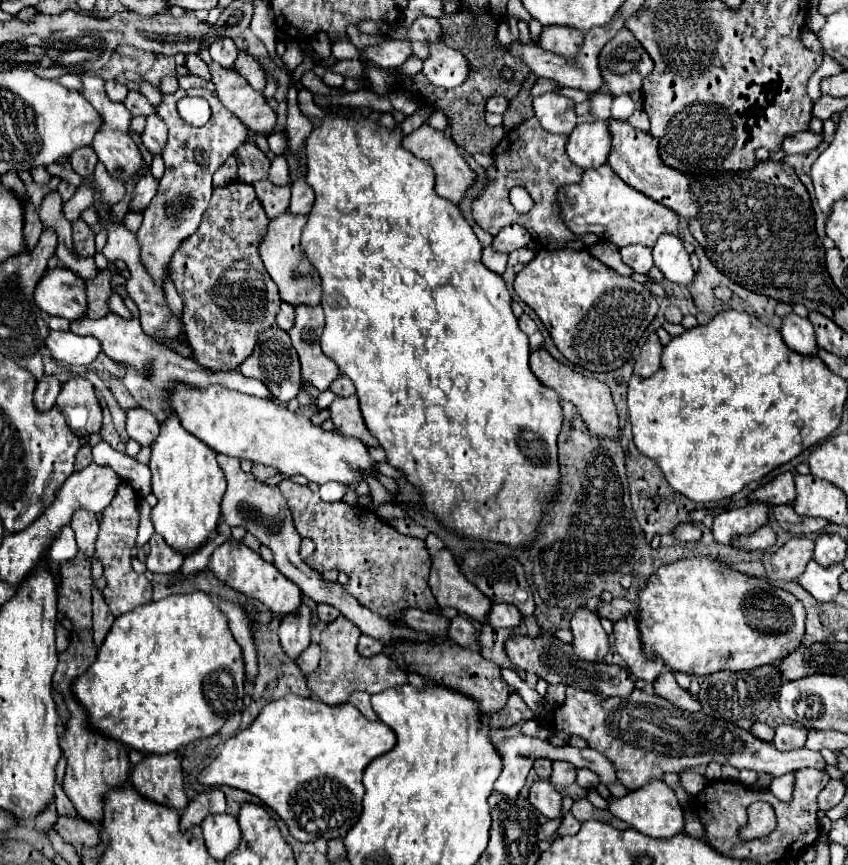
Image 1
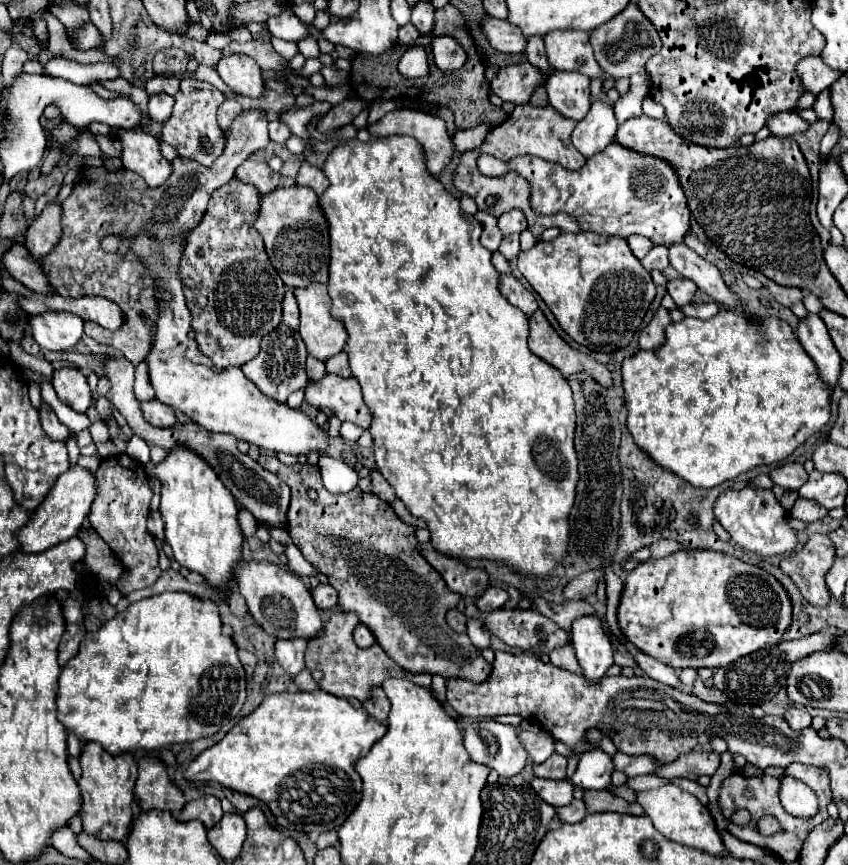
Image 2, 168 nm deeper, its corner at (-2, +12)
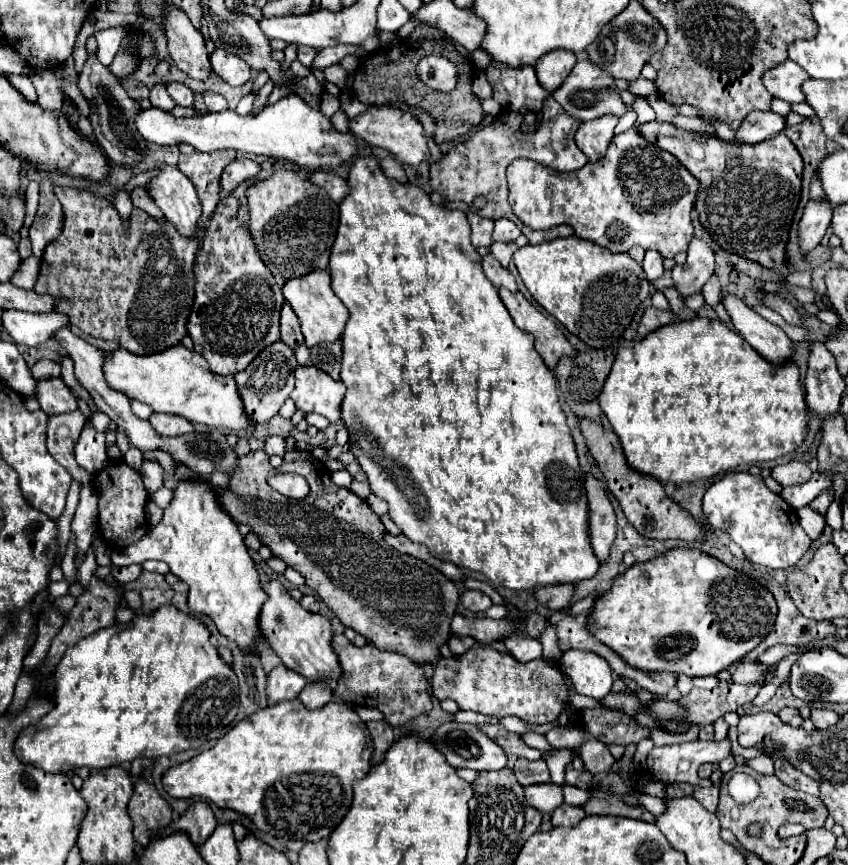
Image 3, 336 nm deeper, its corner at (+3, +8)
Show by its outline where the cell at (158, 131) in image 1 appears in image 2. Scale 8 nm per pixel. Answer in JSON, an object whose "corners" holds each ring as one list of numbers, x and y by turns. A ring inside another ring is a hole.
{"corners":[[155,94,149,98,149,116,153,122,161,122,165,124,171,116,171,110,173,110,173,96,169,94]]}

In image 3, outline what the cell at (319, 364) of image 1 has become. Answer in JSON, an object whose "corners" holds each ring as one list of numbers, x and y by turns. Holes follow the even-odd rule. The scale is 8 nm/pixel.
{"corners":[[308,272,308,276,298,276,288,280,282,286,282,294,288,300,288,304,292,306,292,310,296,312,296,316,300,318,302,324,302,334,306,338,308,348,320,344,320,342,332,342,336,338,342,336,346,320,350,316,348,308,344,308,344,304,336,298,336,294,330,288,330,272]]}

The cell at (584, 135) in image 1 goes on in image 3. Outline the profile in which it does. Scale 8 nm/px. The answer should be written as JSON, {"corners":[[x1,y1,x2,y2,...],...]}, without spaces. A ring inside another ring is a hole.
{"corners":[[600,116,590,122,582,122,576,132,576,144,588,156,590,162,600,160,610,140,614,138,614,126,618,124,618,116]]}

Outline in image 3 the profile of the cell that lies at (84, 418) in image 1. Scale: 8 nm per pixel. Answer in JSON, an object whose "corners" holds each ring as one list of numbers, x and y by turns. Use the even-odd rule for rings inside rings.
{"corners":[[48,378,48,380,38,380,36,382,36,396,40,404,40,410,46,414,64,414,64,412,74,412,78,408,76,398,72,396,70,388,64,384,62,378]]}

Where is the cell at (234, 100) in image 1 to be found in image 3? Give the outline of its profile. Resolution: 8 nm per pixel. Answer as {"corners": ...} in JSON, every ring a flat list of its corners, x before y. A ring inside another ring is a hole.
{"corners":[[216,48,210,54,210,62,212,62,214,72,222,80,226,80,230,86,242,86,250,80,250,66,232,52]]}

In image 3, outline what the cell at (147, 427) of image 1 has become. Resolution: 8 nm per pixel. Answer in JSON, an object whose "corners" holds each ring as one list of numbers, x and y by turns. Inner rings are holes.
{"corners":[[152,414,150,424,164,438,174,438,174,436,194,432,192,422,184,420,182,416,172,416,172,414]]}

